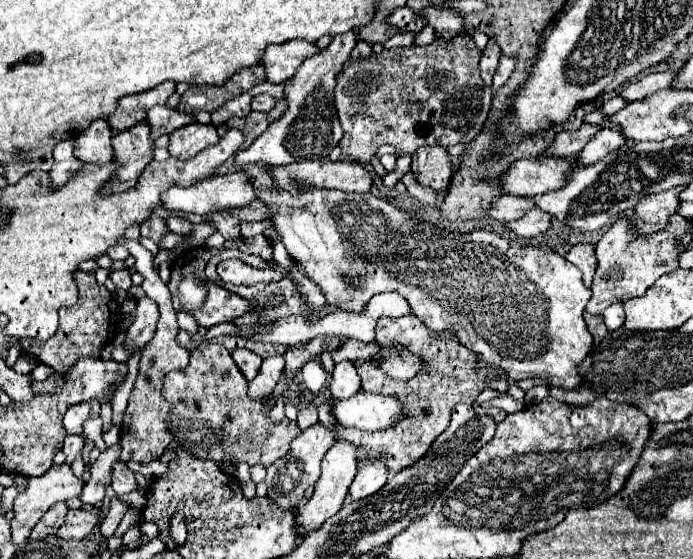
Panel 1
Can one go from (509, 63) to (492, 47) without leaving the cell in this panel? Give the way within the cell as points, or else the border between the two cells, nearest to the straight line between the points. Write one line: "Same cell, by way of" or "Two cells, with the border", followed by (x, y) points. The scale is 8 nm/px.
Two cells, with the border (492, 87), (492, 79), (495, 75), (495, 72), (497, 71), (497, 66), (499, 65), (500, 57), (504, 55)

